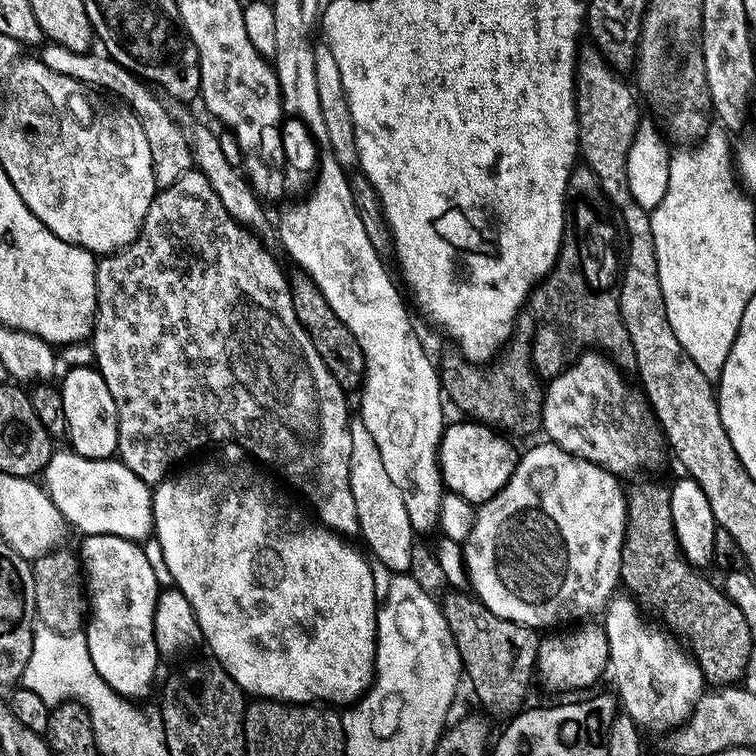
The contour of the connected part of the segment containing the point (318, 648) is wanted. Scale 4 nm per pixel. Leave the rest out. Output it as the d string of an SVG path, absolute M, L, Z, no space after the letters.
M228 442L220 451L224 452L210 457L209 460L200 460L189 468L181 467L165 476L155 485L152 494L154 540L160 543L160 556L164 559L169 574L172 575L171 583L179 588L186 602L190 602L194 610L196 621L204 635L203 643L206 648L208 644L207 651L229 672L234 682L249 697L283 700L289 704L313 702L327 702L332 706L355 704L372 685L376 666L376 591L371 563L367 559L364 561L365 553L363 551L360 553L352 542L339 532L324 527L307 511L304 513L302 509L296 508L295 502L283 492L285 489L279 483L276 485L274 481L268 480L269 473L262 470L259 463L249 459L240 445Z

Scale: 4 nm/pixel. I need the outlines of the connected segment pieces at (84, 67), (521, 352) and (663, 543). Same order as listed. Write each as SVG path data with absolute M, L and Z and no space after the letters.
M53 43L45 45L41 51L43 52L40 53L40 59L43 64L56 73L66 74L67 77L72 77L87 87L104 88L120 98L120 102L134 112L150 144L151 162L154 166L155 182L159 189L170 187L181 173L193 169L193 154L187 133L179 122L171 117L167 105L164 102L162 104L150 92L151 87L145 81L126 70L120 63L114 62L106 54L76 52Z
M524 310L516 318L511 340L504 345L495 362L481 366L467 360L455 347L442 349L434 363L440 373L443 395L450 401L451 407L453 404L458 411L468 415L465 417L493 426L513 437L539 433L544 423L545 385L532 366L532 339L535 333L536 318L531 311Z
M639 480L626 492L628 517L622 546L620 584L628 587L625 588L627 595L633 597L637 604L657 608L665 620L663 623L677 637L688 636L687 647L709 685L739 685L744 679L750 650L754 646L750 626L742 610L738 610L738 606L717 585L715 588L700 573L703 571L699 567L689 564L685 558L674 530L674 514L670 514L672 493L669 485L659 484L656 480Z

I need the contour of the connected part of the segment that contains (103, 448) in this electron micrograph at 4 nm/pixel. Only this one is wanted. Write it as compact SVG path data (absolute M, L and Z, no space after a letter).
M94 366L67 369L64 381L58 387L62 394L62 410L66 410L68 423L67 443L71 451L87 460L110 460L117 455L118 446L118 406L106 386L106 378Z

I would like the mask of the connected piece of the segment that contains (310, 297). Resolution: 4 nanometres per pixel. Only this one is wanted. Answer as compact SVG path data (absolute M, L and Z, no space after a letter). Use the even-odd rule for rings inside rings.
M296 270L288 276L288 289L292 299L292 309L310 342L314 342L314 350L318 350L318 358L326 362L326 370L334 374L338 386L345 393L352 394L363 385L364 382L364 355L362 346L358 346L358 338L346 330L346 322L330 310L330 302L322 298L322 290L312 281L306 273ZM353 391L353 392L352 392Z

